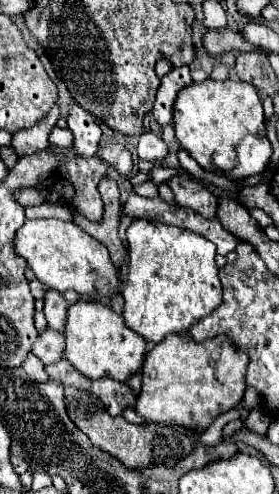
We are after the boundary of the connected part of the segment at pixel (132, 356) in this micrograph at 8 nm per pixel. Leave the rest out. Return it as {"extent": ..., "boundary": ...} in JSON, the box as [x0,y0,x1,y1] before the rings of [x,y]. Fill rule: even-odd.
{"extent":[63,300,147,382],"boundary":[[[81,300],[69,304],[63,334],[65,358],[87,378],[113,378],[119,382],[127,382],[143,366],[143,358],[147,352],[145,340],[125,324],[121,314],[115,314],[101,302]]]}

